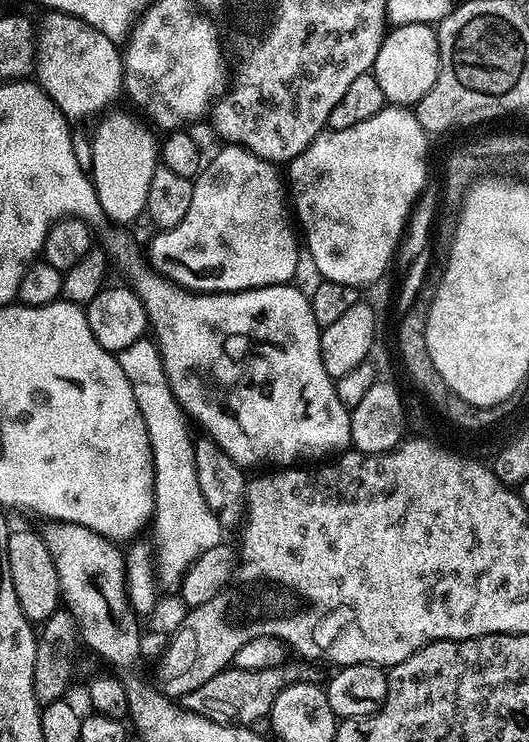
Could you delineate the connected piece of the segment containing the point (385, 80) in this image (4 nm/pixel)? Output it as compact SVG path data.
M397 24L385 35L372 72L382 86L385 101L392 106L414 106L438 78L440 51L436 28L430 24Z

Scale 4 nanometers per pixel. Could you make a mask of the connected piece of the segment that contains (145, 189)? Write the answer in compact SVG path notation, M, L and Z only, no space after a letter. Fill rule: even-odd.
M116 112L110 116L105 115L98 126L95 134L92 134L92 167L90 175L98 194L99 204L104 210L105 217L109 221L116 221L120 226L124 223L142 216L146 210L146 197L150 192L150 181L153 178L153 172L158 167L159 143L155 140L153 134L134 117L124 113Z

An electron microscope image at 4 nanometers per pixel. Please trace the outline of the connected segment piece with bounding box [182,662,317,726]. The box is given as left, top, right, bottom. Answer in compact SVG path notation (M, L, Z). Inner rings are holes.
M286 662L277 668L268 670L242 670L235 666L229 666L223 672L214 674L210 682L202 682L198 690L190 690L190 694L182 697L183 707L188 711L205 716L219 724L231 724L233 726L252 726L255 720L260 720L269 715L274 706L274 698L282 694L291 684L302 684L317 679L316 672L311 663L299 662L292 664Z

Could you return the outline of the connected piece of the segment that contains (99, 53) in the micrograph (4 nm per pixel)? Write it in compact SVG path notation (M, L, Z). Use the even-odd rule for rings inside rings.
M48 10L43 15L44 21L38 24L36 37L35 79L44 89L44 93L58 106L58 110L62 110L73 121L80 120L83 116L92 116L95 112L103 113L103 108L116 95L121 95L124 83L124 57L117 41L106 38L102 30L94 30L94 26L90 26L85 20L65 12Z

